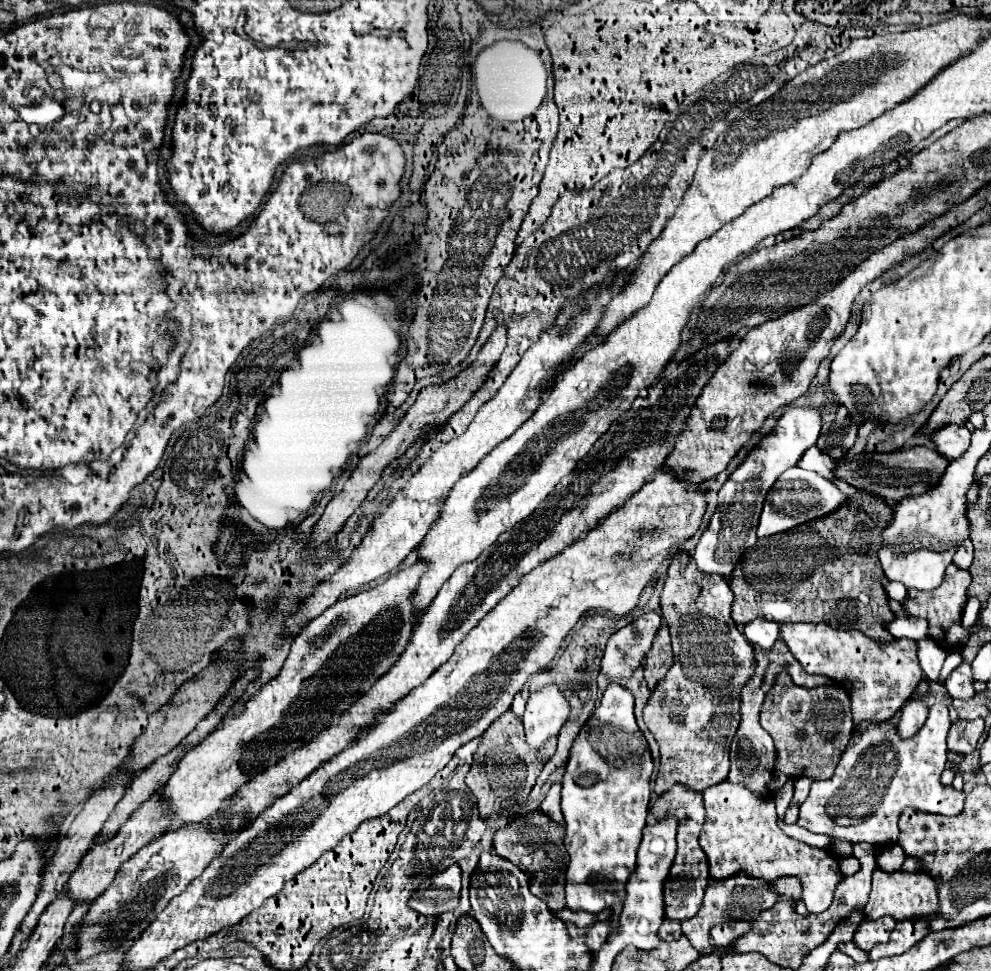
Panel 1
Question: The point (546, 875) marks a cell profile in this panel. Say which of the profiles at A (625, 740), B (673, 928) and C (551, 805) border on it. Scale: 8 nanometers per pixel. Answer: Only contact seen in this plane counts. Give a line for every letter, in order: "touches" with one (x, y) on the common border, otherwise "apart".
A: touches (568, 864)
B: apart
C: touches (549, 817)

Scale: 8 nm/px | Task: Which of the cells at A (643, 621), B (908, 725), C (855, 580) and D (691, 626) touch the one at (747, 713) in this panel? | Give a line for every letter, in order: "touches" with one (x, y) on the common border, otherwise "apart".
A: apart
B: apart
C: apart
D: touches (735, 734)

